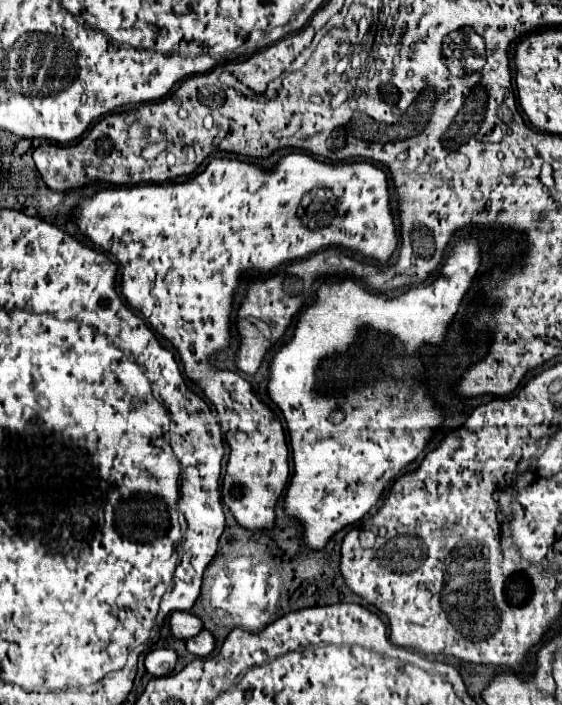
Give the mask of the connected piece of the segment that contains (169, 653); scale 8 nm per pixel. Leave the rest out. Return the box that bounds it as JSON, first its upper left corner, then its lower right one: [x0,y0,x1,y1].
[144,649,176,677]

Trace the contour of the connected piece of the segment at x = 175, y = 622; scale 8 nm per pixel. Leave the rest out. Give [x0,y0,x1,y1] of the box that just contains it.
[170,613,202,639]

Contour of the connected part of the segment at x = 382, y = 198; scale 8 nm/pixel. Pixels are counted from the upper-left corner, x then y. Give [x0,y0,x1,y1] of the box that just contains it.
[72,153,396,531]

